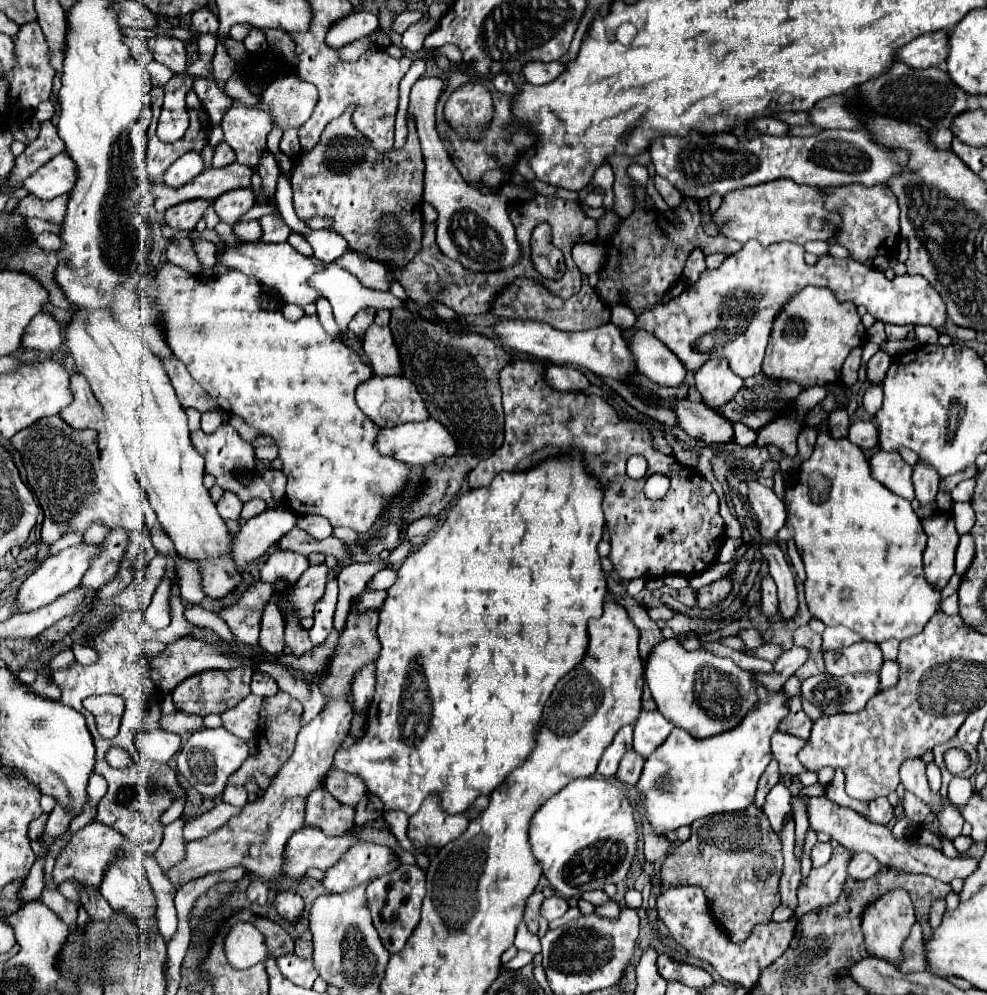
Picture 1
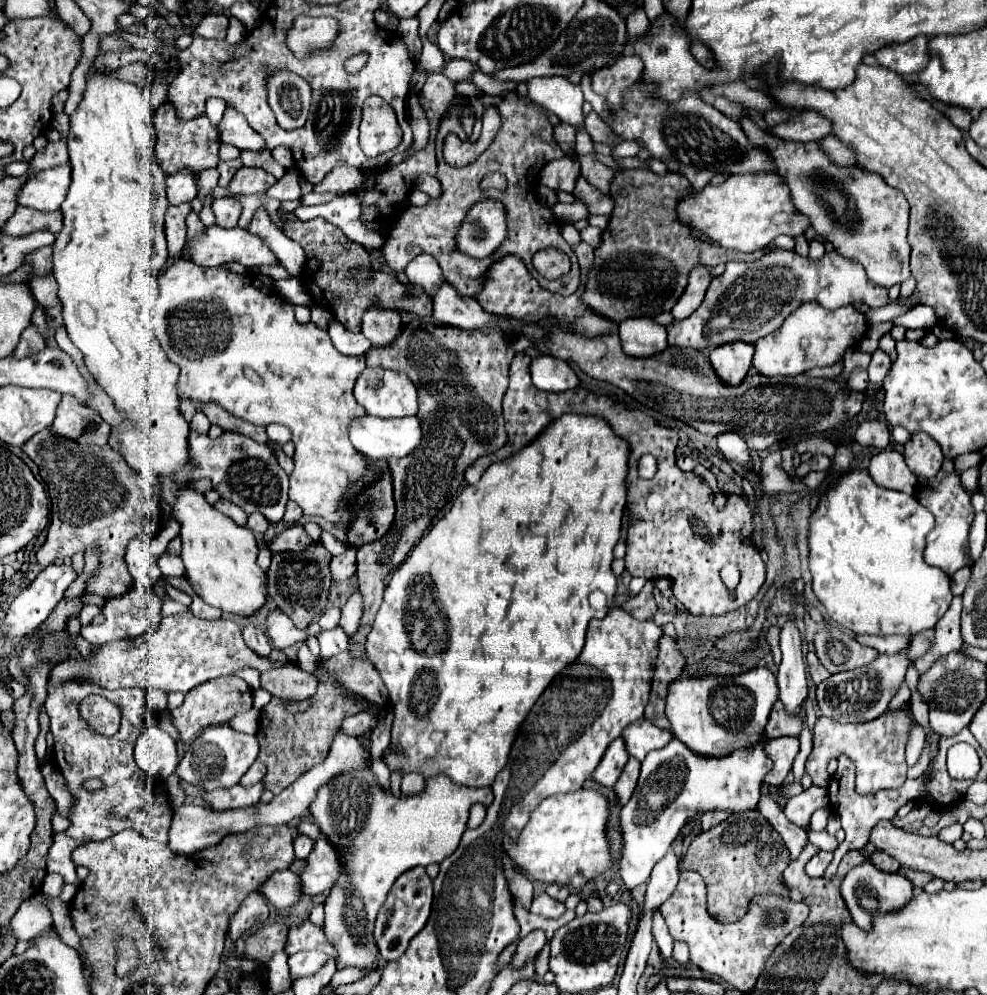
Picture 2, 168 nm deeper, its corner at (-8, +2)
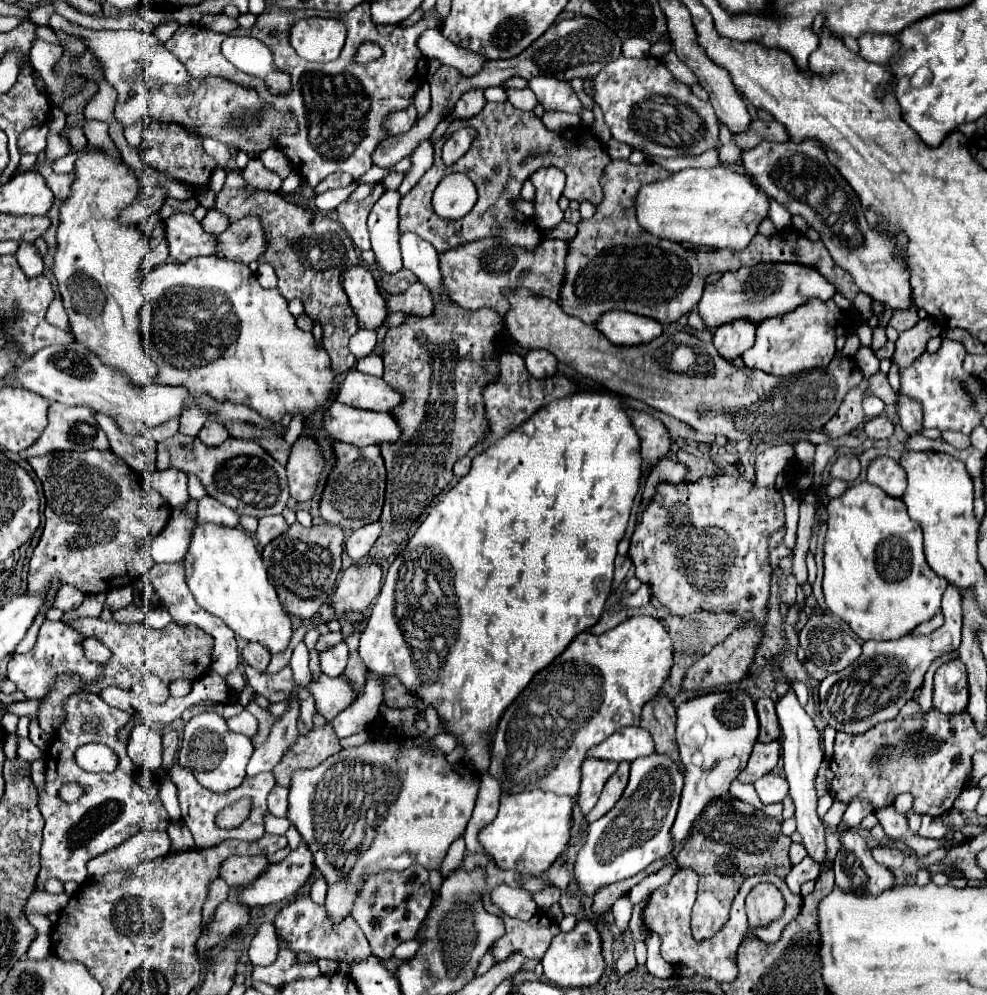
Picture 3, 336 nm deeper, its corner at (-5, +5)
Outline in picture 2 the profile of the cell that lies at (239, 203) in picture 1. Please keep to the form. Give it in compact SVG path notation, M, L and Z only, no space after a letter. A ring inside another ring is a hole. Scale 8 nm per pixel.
M217 199L213 205L211 205L213 213L215 213L215 219L217 219L217 225L219 227L235 227L237 221L239 221L239 215L241 215L241 203L237 199Z

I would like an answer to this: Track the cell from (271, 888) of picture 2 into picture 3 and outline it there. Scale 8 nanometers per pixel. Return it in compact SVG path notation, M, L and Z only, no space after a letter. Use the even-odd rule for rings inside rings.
M230 856L220 866L220 878L230 886L232 894L232 890L238 890L244 882L252 882L256 874L262 874L266 866L266 856Z

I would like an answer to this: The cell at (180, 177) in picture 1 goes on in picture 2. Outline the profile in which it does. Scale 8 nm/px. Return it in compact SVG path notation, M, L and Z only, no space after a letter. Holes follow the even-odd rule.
M181 169L173 175L169 175L165 181L165 187L167 187L169 205L189 203L191 199L197 197L197 181L195 181L195 173L191 169Z

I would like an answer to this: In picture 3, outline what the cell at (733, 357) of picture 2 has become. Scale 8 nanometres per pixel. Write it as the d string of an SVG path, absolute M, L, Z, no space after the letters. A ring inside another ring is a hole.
M734 320L716 328L714 346L718 354L726 360L736 360L742 356L744 350L754 346L754 332L756 324L750 320Z

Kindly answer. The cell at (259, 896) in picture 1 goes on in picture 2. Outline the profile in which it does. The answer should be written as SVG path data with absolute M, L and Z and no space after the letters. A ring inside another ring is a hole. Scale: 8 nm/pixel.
M253 891L243 899L243 905L237 909L235 917L231 919L229 925L229 935L231 939L237 939L243 931L251 929L253 925L263 923L269 917L269 907L267 907L267 899L263 897L263 893Z

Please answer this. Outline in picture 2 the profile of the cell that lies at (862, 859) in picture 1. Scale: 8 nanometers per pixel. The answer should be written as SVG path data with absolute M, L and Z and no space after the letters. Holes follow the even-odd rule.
M881 851L871 853L871 855L869 855L869 861L871 861L877 869L881 869L881 871L885 871L885 873L895 873L895 871L899 869L899 863L897 863L893 857L889 857L887 853L881 853Z

